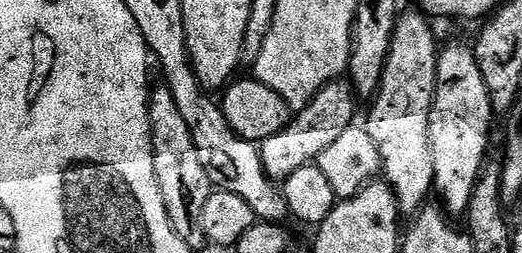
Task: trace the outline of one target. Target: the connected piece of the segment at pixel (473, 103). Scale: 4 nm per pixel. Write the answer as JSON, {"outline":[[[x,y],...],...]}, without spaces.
{"outline":[[[449,45],[437,54],[437,78],[435,79],[435,95],[431,103],[431,159],[435,159],[435,189],[441,198],[440,204],[446,214],[465,215],[471,203],[471,191],[475,191],[475,183],[489,153],[489,132],[493,129],[495,114],[491,107],[491,95],[487,91],[487,83],[483,83],[483,71],[479,71],[479,63],[475,59],[472,48],[466,45]]]}

